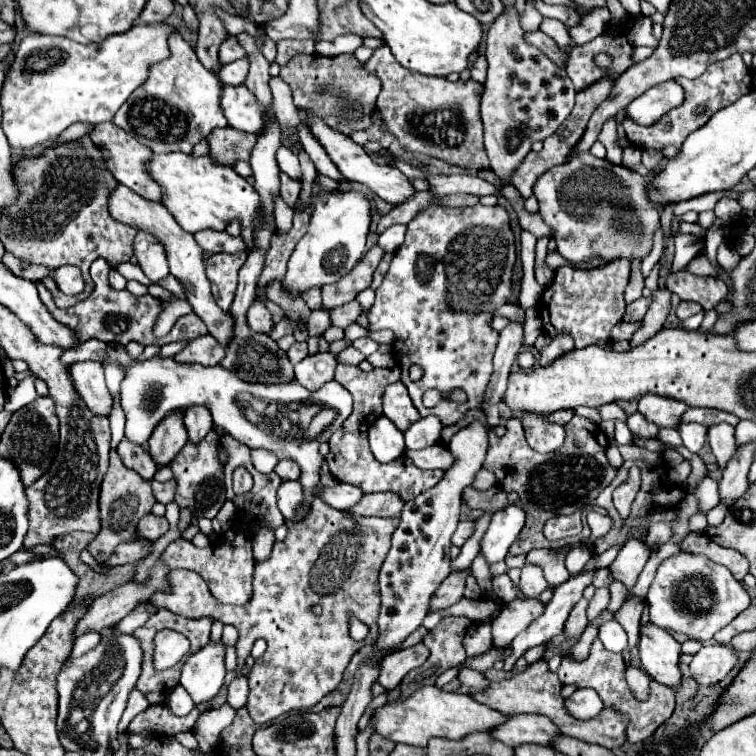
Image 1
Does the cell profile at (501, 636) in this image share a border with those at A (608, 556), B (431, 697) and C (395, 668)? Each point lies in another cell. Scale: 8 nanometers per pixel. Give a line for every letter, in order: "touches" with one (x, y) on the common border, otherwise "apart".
A: apart
B: apart
C: apart

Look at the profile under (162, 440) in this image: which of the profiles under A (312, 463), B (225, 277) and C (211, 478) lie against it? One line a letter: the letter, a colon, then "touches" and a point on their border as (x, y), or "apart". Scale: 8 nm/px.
A: touches (160, 422)
B: apart
C: touches (178, 452)

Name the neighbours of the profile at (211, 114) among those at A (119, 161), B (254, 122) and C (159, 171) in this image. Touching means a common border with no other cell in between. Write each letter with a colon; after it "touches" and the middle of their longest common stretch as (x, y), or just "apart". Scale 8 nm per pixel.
A: touches (132, 135)
B: touches (221, 107)
C: touches (172, 151)

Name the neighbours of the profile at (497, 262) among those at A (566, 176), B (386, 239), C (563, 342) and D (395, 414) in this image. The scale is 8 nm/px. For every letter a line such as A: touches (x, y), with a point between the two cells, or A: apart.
A: apart
B: touches (403, 241)
C: apart
D: touches (411, 398)

